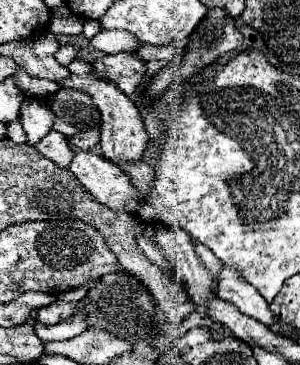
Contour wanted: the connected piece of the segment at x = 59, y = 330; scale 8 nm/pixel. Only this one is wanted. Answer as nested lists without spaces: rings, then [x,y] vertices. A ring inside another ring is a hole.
[[[32,320],[32,326],[36,330],[36,336],[42,340],[42,342],[54,342],[54,340],[68,340],[68,338],[74,338],[78,336],[80,332],[84,330],[72,330],[72,324],[70,322],[58,322],[56,326],[44,326],[44,324],[36,324]]]

